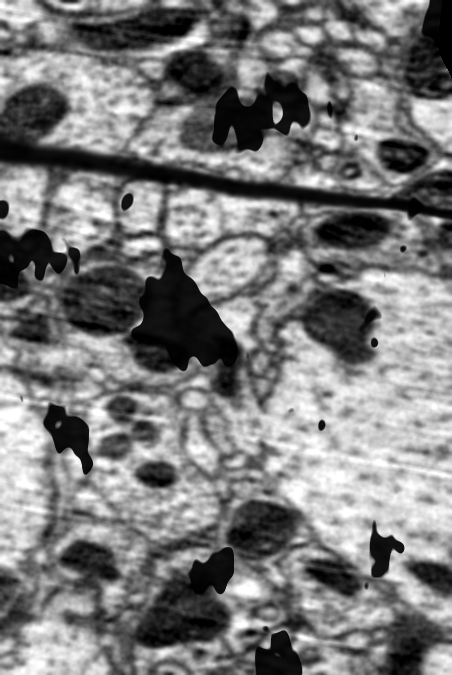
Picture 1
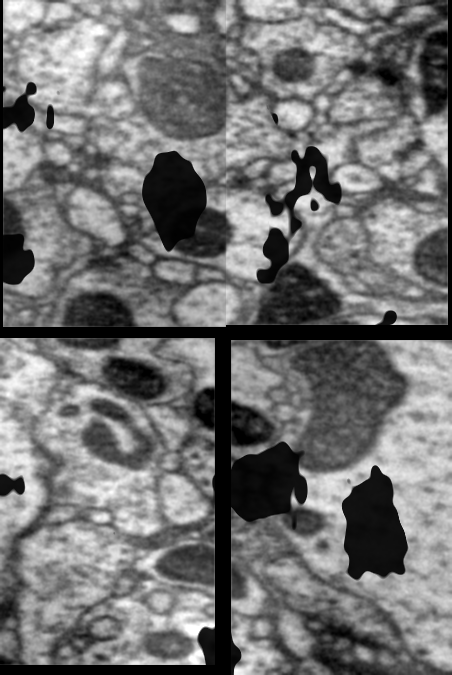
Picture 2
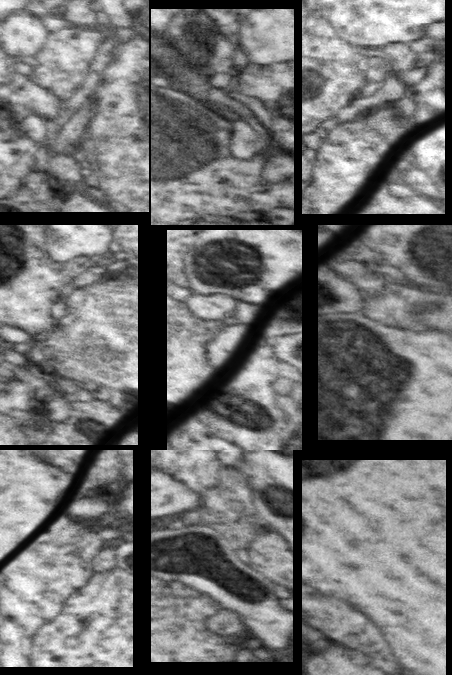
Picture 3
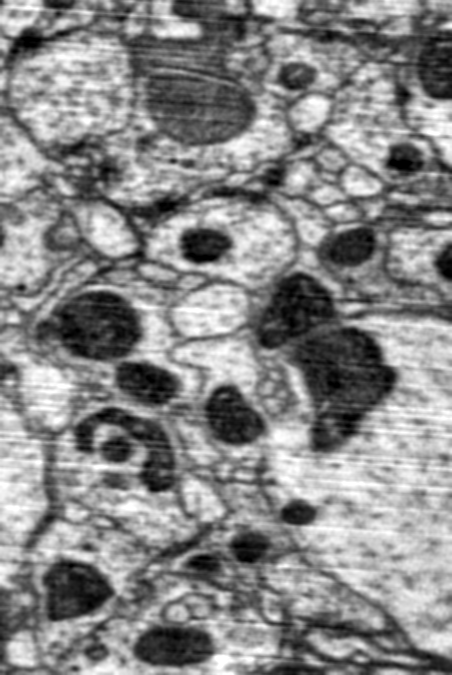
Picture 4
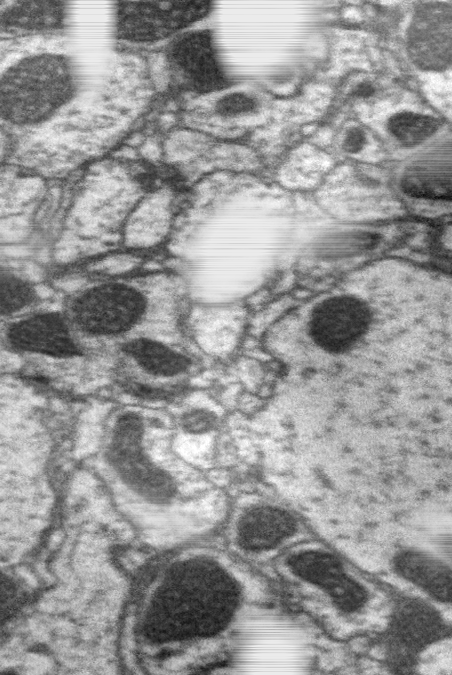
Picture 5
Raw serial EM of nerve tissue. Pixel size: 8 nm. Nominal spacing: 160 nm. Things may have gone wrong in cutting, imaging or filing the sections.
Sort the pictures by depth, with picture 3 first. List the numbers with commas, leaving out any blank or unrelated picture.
3, 2, 4, 1, 5

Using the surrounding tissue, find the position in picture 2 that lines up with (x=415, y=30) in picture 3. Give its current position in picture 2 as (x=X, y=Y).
(x=407, y=17)

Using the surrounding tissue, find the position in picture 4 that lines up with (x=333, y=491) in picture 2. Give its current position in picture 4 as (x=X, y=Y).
(x=329, y=489)

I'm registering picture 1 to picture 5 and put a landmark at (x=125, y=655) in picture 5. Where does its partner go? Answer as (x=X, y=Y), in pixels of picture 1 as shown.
(x=126, y=649)

